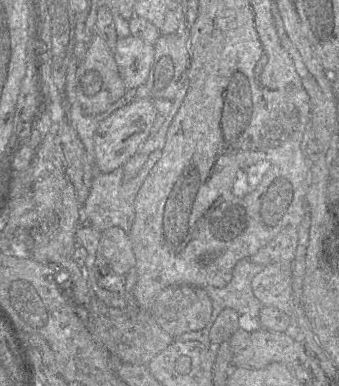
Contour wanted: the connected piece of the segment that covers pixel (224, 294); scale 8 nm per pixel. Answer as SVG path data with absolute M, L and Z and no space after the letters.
M250 258L241 259L235 265L233 277L226 286L206 288L212 302L209 322L214 322L223 309L232 308L239 314L239 327L248 332L259 329L258 315L263 305L253 293L252 281L264 267Z

